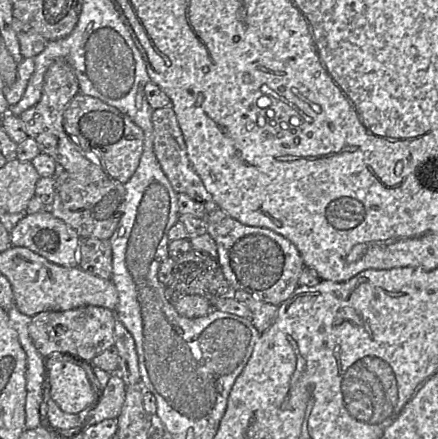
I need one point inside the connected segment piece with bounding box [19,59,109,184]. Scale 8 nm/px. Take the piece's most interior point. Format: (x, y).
(43, 122)

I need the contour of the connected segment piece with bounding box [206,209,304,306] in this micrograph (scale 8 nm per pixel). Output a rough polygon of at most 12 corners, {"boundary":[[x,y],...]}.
{"boundary":[[221,209],[207,233],[234,291],[276,306],[304,264],[288,239]]}

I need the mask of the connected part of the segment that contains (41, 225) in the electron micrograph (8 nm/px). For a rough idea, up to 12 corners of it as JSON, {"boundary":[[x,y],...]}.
{"boundary":[[48,208],[10,231],[12,246],[78,267],[80,236]]}

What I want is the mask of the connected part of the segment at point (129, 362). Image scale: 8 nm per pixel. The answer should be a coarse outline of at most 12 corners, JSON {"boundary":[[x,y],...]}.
{"boundary":[[117,319],[118,374],[126,386],[141,382],[132,334]]}

